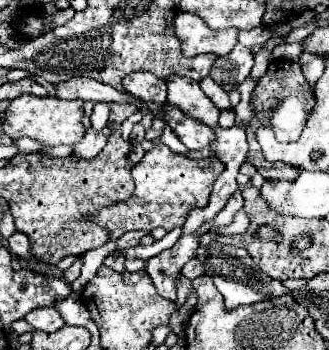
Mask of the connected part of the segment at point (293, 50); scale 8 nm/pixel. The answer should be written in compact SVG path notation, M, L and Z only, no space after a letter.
M284 43L273 49L272 56L275 60L299 62L301 51L302 47L298 43Z

